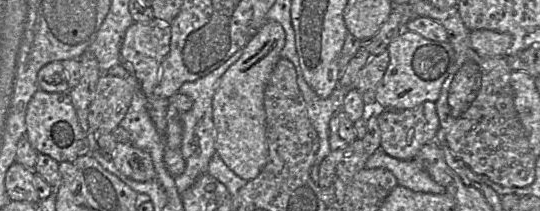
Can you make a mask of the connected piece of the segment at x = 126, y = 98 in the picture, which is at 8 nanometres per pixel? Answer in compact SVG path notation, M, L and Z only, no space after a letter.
M102 73L89 106L89 133L112 133L125 117L140 84L134 74L127 77Z

